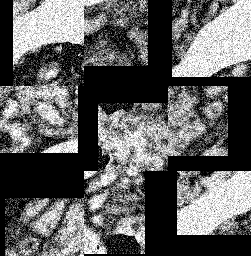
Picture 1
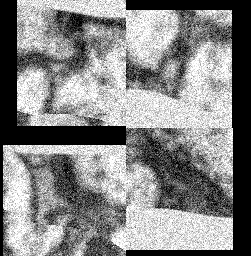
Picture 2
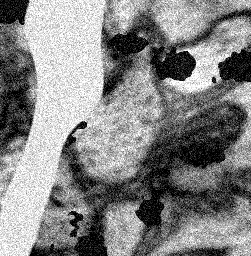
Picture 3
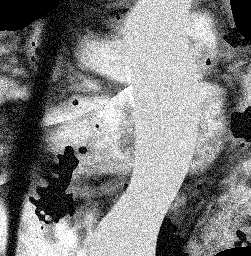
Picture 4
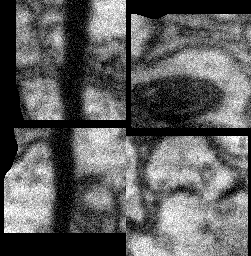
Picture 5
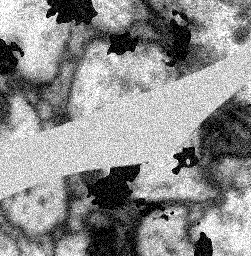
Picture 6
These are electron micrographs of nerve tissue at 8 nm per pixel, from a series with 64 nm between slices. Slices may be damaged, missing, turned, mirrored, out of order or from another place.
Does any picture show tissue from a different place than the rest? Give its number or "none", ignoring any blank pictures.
1

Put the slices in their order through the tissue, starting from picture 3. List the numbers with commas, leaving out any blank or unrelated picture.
3, 5, 4, 2, 6

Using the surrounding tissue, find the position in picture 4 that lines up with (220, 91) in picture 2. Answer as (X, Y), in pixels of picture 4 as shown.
(124, 113)

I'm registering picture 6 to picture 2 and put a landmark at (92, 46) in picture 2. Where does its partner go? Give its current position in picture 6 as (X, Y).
(234, 185)

